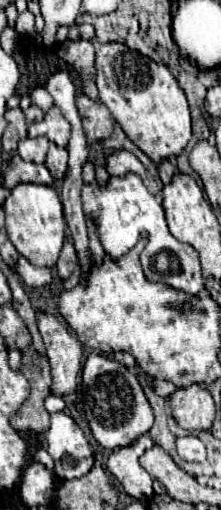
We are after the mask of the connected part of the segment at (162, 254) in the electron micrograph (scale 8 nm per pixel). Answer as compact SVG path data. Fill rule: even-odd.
M126 175L126 177L110 177L106 187L98 187L96 183L82 187L82 205L86 217L92 217L98 221L98 235L104 245L104 251L112 255L114 259L130 251L140 233L148 233L148 245L144 247L140 261L146 277L150 281L162 281L174 289L186 291L186 293L200 293L204 289L204 277L200 273L200 261L198 253L192 245L180 243L174 239L166 225L166 215L162 203L146 189L142 179L138 175Z

